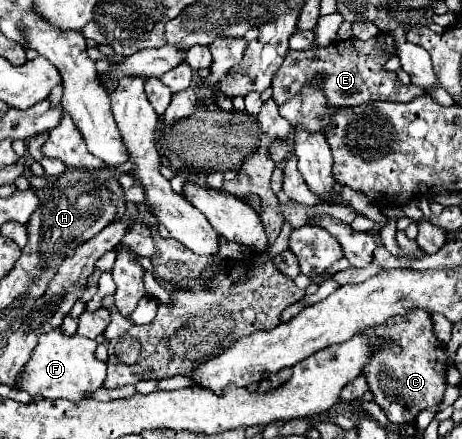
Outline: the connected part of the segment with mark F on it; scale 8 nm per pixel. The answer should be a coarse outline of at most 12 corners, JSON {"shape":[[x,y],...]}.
{"shape":[[53,329],[17,385],[81,401],[103,387],[97,343]]}

